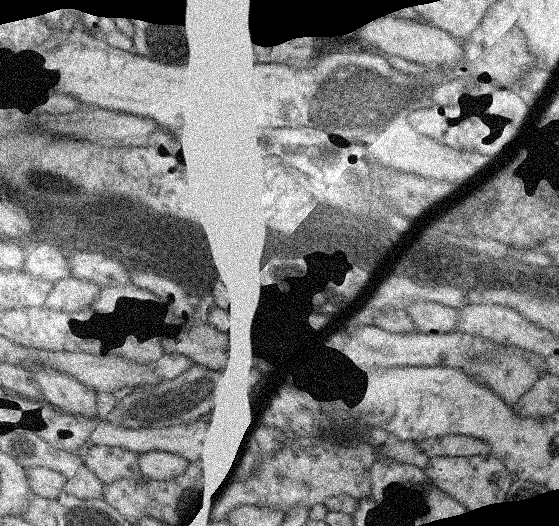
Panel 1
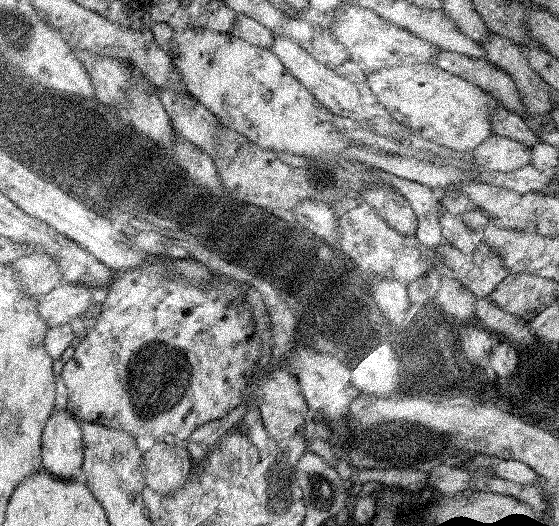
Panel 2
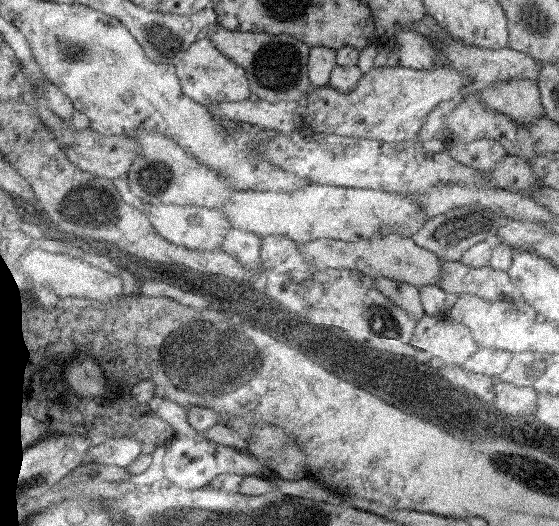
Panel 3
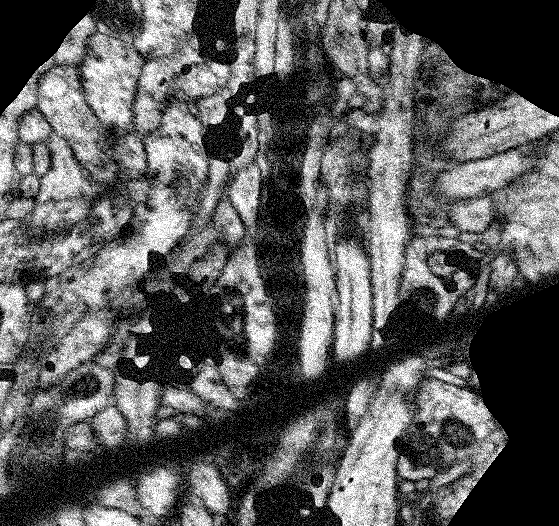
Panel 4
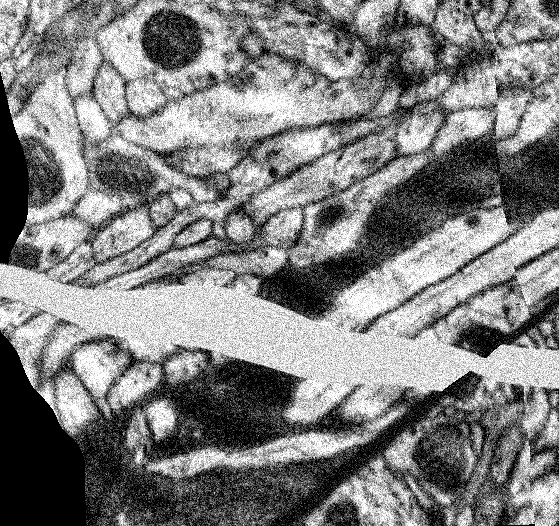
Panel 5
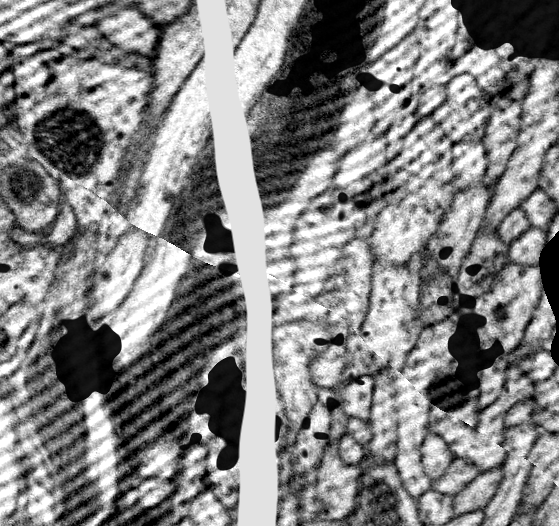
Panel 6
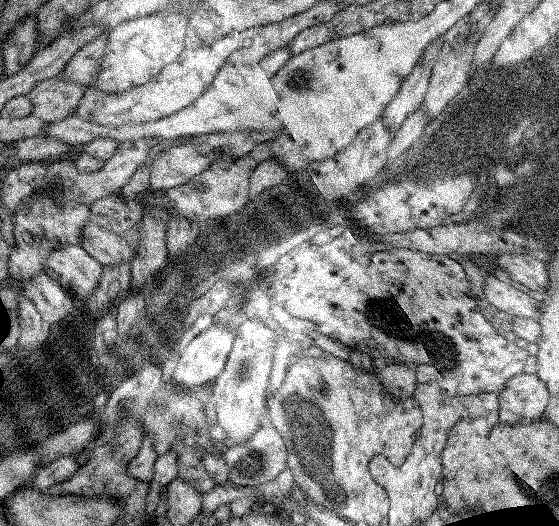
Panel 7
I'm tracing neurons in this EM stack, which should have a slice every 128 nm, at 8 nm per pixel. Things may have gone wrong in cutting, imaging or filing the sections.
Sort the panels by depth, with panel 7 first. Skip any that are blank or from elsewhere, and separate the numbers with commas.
7, 2, 6, 5, 4, 1, 3

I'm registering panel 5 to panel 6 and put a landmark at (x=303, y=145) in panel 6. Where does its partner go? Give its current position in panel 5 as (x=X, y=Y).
(x=443, y=166)

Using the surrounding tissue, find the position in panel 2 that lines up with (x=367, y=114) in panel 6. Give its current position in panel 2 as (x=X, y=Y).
(x=157, y=127)

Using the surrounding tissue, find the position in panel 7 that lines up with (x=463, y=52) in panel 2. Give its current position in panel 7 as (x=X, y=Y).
(x=102, y=6)

